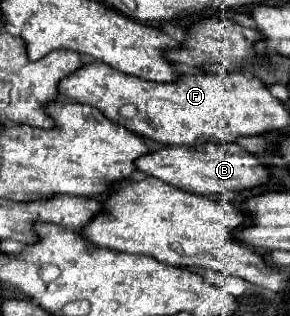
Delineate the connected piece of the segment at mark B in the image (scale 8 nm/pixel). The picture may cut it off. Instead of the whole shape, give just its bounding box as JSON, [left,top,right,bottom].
[136,143,270,195]

